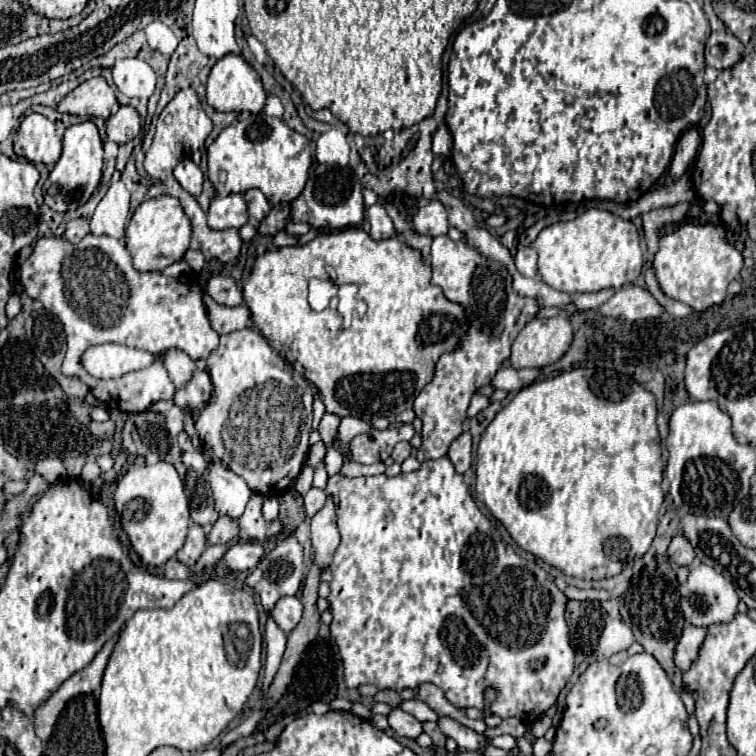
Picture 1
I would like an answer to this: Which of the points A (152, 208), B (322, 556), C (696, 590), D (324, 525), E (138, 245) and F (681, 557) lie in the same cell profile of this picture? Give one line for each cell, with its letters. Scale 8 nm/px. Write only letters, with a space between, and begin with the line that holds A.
A E
B D
C
F

